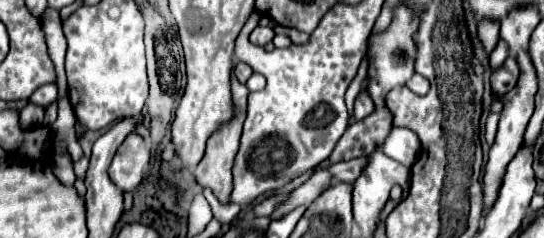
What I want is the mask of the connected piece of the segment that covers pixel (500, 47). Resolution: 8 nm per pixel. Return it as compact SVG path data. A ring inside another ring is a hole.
M499 39L495 51L493 51L491 57L489 57L489 65L491 65L491 69L497 67L497 65L501 65L505 59L507 59L507 43L503 43L503 39Z

